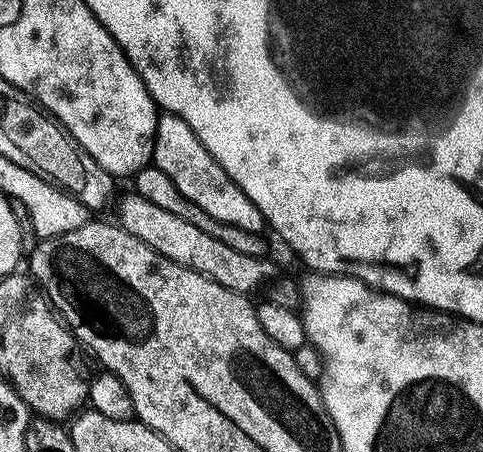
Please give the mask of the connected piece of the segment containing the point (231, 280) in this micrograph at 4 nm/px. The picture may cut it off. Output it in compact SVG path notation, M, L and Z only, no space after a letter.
M136 193L122 197L121 204L117 207L116 222L127 233L131 233L131 237L139 237L139 241L146 243L163 257L175 261L181 267L198 271L200 275L206 275L219 285L243 296L253 293L249 291L278 274L276 265L269 263L268 258L247 257L247 253L239 253L231 249L231 245L215 241L215 237L211 237L211 233L203 233L199 225L191 225L191 221L183 221L183 217L175 217L175 213L167 213L167 209L159 209L159 205Z

